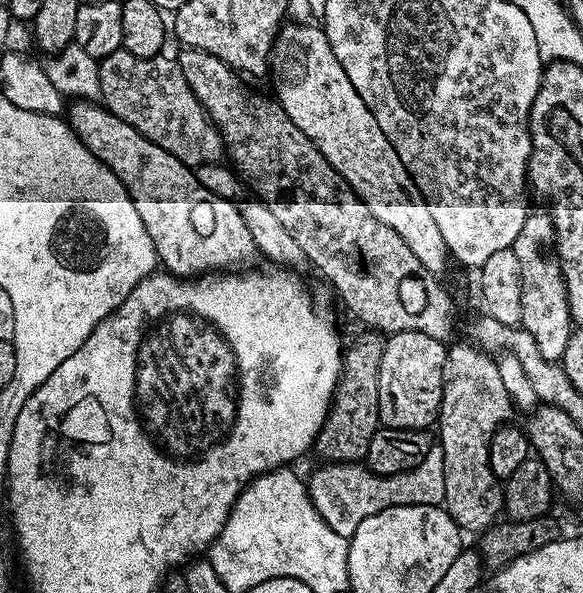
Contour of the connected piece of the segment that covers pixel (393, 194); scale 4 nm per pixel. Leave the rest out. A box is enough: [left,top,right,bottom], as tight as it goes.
[270,24,450,275]

